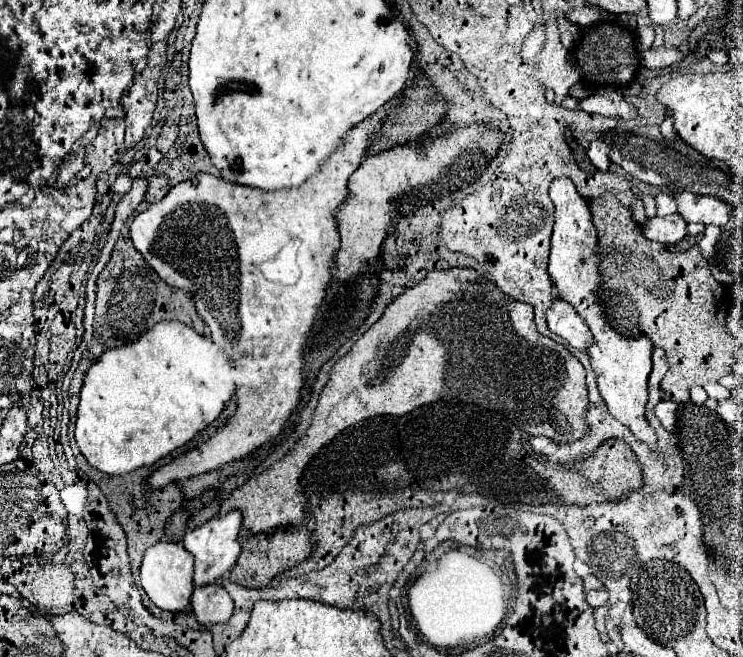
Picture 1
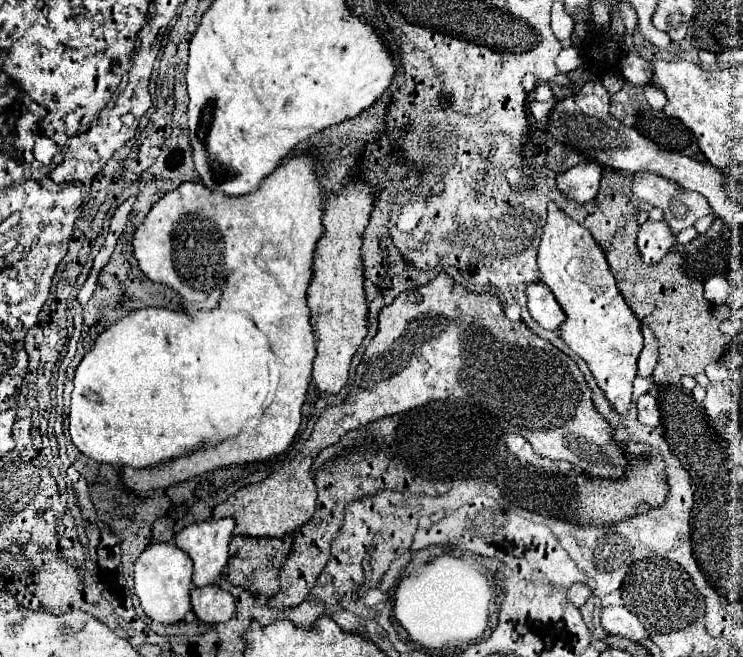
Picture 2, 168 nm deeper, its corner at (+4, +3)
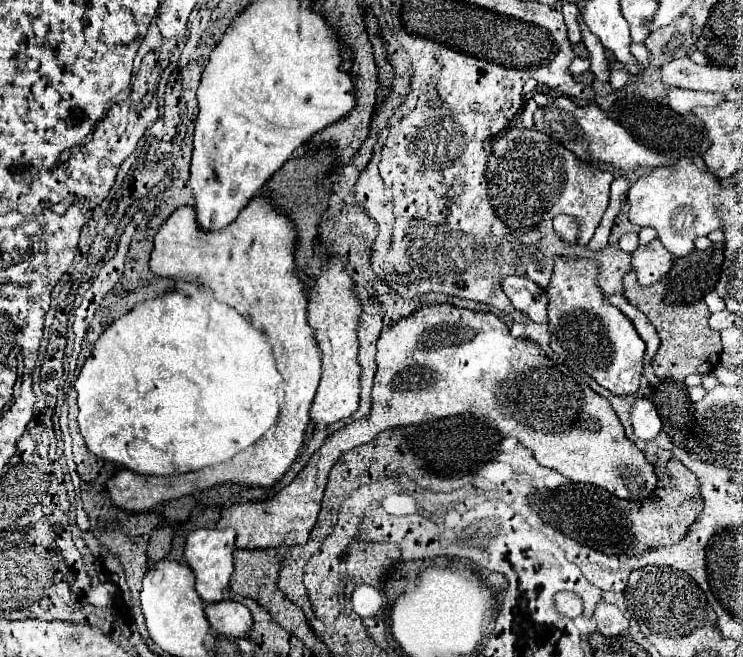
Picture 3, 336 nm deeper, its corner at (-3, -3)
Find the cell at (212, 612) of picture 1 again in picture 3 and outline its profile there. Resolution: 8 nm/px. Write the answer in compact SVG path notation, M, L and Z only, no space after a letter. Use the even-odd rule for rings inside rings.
M234 600L206 604L206 618L214 632L230 638L242 638L252 628L252 616L244 604Z

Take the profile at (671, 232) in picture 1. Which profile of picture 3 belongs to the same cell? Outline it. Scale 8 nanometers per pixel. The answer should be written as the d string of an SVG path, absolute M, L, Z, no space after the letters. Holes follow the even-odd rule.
M652 240L644 246L638 246L632 258L632 268L638 274L642 286L654 284L668 274L672 266L672 254L662 246L660 240Z

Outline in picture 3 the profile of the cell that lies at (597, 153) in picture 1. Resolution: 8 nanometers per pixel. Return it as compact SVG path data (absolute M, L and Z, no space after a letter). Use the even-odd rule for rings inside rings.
M558 214L554 218L554 230L564 238L564 242L576 242L578 238L578 232L580 232L580 226L576 222L576 218L568 216L568 214Z

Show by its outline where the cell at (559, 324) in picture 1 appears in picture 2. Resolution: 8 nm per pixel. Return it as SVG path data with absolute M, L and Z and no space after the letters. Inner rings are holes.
M533 282L525 286L525 294L527 294L527 308L533 320L545 330L557 330L565 320L565 314L561 312L561 306L557 304L553 292L549 292L545 284Z

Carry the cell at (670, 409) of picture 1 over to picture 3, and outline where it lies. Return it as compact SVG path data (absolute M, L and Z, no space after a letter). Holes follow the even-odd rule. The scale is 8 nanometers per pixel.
M642 398L642 400L636 400L632 404L632 418L630 418L632 426L634 426L634 434L642 440L652 440L658 436L658 432L662 430L662 420L656 412L656 406Z

